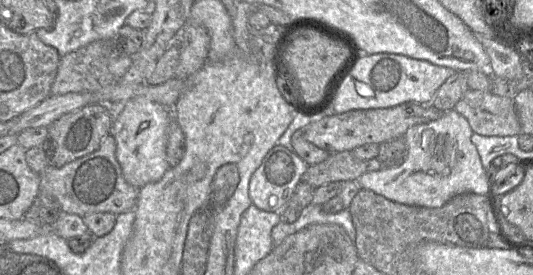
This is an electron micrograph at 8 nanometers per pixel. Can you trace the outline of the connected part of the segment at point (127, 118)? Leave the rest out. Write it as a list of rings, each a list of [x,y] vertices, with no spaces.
[[[144,97],[126,101],[115,115],[110,134],[116,140],[116,159],[129,184],[141,188],[160,180],[169,169],[166,145],[172,118],[171,109]]]

